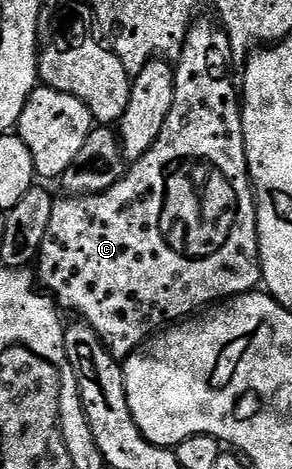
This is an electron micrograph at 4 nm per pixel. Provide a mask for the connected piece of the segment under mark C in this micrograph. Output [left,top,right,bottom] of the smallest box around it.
[36,16,262,359]

